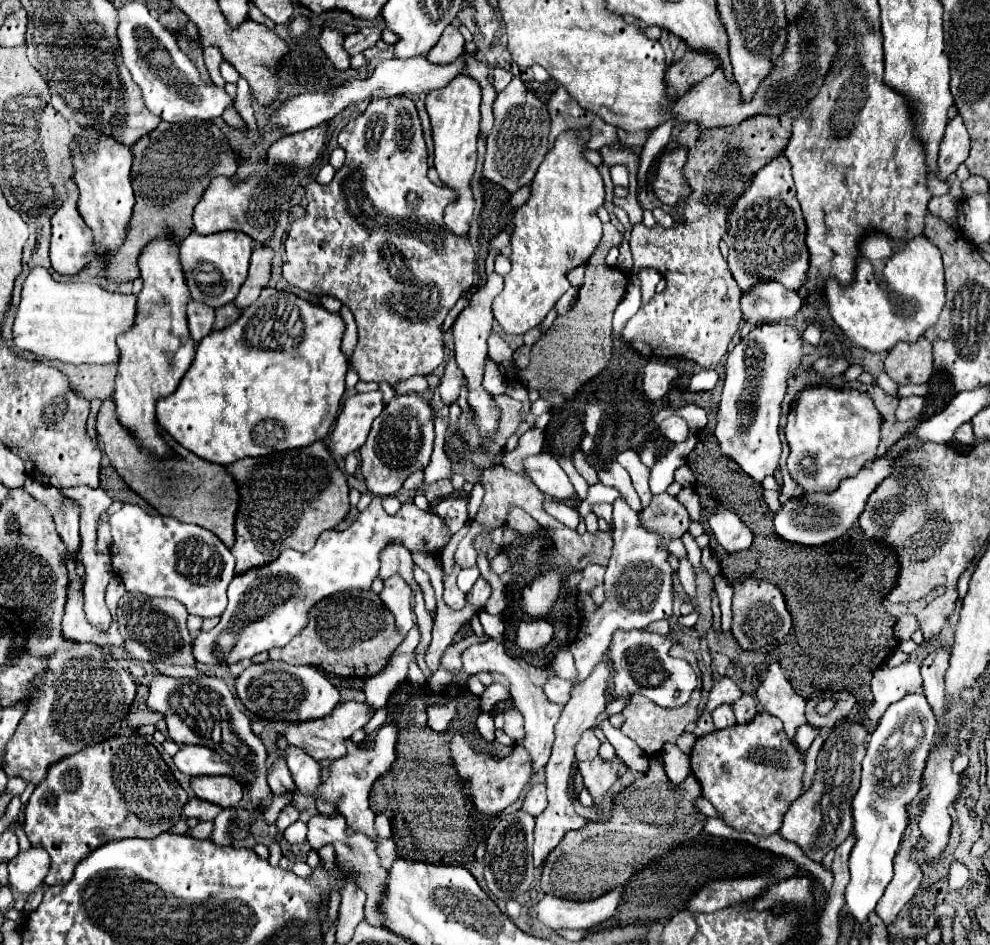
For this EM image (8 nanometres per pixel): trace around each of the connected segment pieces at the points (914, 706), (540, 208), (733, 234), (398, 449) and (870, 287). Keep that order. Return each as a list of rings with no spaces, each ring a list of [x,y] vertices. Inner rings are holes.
[[[922,693],[906,695],[906,697],[900,699],[898,703],[890,705],[888,711],[884,713],[884,717],[880,719],[876,731],[870,735],[868,751],[866,751],[866,757],[864,757],[864,761],[862,761],[860,789],[858,789],[856,797],[852,799],[852,819],[854,819],[854,837],[856,837],[856,843],[854,843],[852,851],[850,851],[850,883],[848,883],[848,887],[846,887],[848,911],[850,911],[850,915],[852,915],[854,919],[858,919],[858,921],[866,921],[866,919],[868,919],[870,911],[876,907],[876,903],[880,901],[880,897],[882,897],[886,885],[888,885],[890,879],[892,879],[892,859],[894,859],[894,855],[896,855],[896,851],[898,851],[898,847],[900,847],[900,841],[902,841],[902,837],[904,837],[904,831],[906,831],[906,827],[908,827],[908,811],[906,811],[906,807],[908,807],[908,803],[910,803],[910,801],[918,795],[918,791],[920,791],[920,781],[922,781],[922,773],[924,773],[924,765],[926,765],[928,753],[930,753],[932,743],[934,743],[934,735],[936,735],[936,717],[934,717],[934,713],[932,713],[932,709],[930,709],[930,705],[928,705],[928,701],[926,701],[926,697],[924,697]],[[910,711],[918,711],[918,713],[920,713],[926,735],[924,735],[922,743],[914,749],[914,755],[912,755],[912,759],[910,759],[910,765],[912,765],[914,773],[910,773],[908,781],[904,781],[902,785],[894,787],[892,791],[886,791],[884,785],[880,785],[878,779],[874,777],[874,767],[880,763],[880,749],[884,747],[886,739],[888,739],[890,733],[896,729],[896,725],[898,725],[902,719],[906,719],[906,715],[908,715]]]
[[[566,131],[544,157],[532,181],[532,197],[514,213],[512,271],[504,277],[504,291],[494,299],[494,319],[508,335],[524,335],[540,325],[556,301],[570,289],[568,271],[586,263],[602,239],[602,221],[596,209],[604,205],[604,183],[582,151],[588,131]]]
[[[784,155],[774,157],[754,175],[750,187],[736,201],[728,219],[728,233],[722,239],[730,247],[730,271],[744,293],[760,285],[760,281],[780,281],[792,291],[800,291],[804,287],[810,261],[806,247],[806,223],[796,199],[790,163]]]
[[[396,395],[374,421],[366,445],[360,449],[360,469],[366,479],[368,491],[374,495],[394,495],[410,473],[424,469],[430,461],[434,447],[432,407],[420,395]]]
[[[868,231],[862,237],[862,245],[858,249],[856,257],[856,271],[854,279],[848,285],[842,285],[840,281],[828,279],[826,283],[826,301],[828,311],[834,319],[834,323],[844,331],[848,339],[852,339],[856,345],[872,351],[872,353],[886,353],[890,351],[898,341],[914,343],[918,337],[924,335],[928,327],[932,327],[938,321],[938,315],[944,307],[946,299],[946,287],[944,287],[944,267],[942,257],[936,245],[932,245],[924,235],[914,237],[910,241],[892,241],[884,233]]]

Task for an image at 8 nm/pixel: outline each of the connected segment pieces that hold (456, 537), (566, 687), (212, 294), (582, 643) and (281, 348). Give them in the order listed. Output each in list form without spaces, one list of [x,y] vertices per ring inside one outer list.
[[[470,523],[468,525],[464,525],[458,533],[454,533],[452,535],[452,539],[450,539],[450,543],[448,543],[448,547],[444,549],[444,553],[442,553],[442,567],[444,567],[444,573],[448,573],[448,571],[452,571],[452,565],[454,565],[454,551],[456,551],[456,547],[458,547],[458,543],[462,541],[462,537],[468,533],[468,529],[470,529]]]
[[[548,679],[546,685],[543,685],[544,693],[548,700],[552,703],[560,703],[560,705],[566,705],[570,699],[570,692],[572,690],[572,685],[564,679]]]
[[[222,231],[212,235],[190,233],[180,243],[180,259],[184,265],[184,275],[194,301],[210,307],[222,307],[236,299],[242,283],[248,275],[248,263],[252,255],[252,239],[240,231]]]
[[[622,497],[614,503],[612,541],[614,553],[604,575],[606,601],[596,613],[582,616],[578,638],[569,647],[578,675],[582,677],[588,677],[594,671],[594,665],[604,657],[606,645],[610,643],[614,629],[644,629],[650,623],[668,619],[672,615],[674,569],[668,563],[670,553],[664,545],[660,545],[662,539],[656,533],[638,527],[638,513],[634,513]]]
[[[266,287],[260,293],[260,297],[248,309],[242,311],[242,317],[238,321],[234,321],[226,329],[212,331],[208,337],[204,337],[198,343],[194,361],[192,361],[190,369],[186,371],[186,377],[176,387],[176,393],[172,393],[168,397],[160,397],[160,401],[156,405],[156,415],[158,415],[160,427],[166,433],[170,433],[170,437],[174,441],[178,441],[182,447],[186,447],[194,455],[198,455],[198,457],[202,457],[210,463],[220,463],[220,465],[230,465],[230,463],[234,463],[238,459],[244,459],[244,457],[260,457],[260,455],[270,455],[270,453],[276,453],[276,451],[296,449],[296,447],[312,445],[314,441],[324,439],[328,435],[330,427],[332,427],[332,421],[336,419],[340,399],[344,395],[344,375],[346,375],[348,365],[346,365],[346,355],[340,351],[342,333],[344,333],[344,321],[338,313],[328,313],[324,307],[312,305],[312,303],[292,295],[292,293]]]

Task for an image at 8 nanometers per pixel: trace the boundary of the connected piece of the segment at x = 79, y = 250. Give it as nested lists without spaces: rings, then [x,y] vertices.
[[[74,181],[66,183],[68,187],[68,199],[66,203],[54,213],[52,217],[52,243],[50,243],[50,259],[52,259],[52,269],[60,275],[78,275],[84,267],[88,267],[94,259],[96,259],[96,251],[92,249],[94,241],[92,241],[92,231],[88,229],[88,225],[84,223],[84,219],[80,217],[78,209],[76,209],[76,201],[78,201],[78,189],[74,185]]]

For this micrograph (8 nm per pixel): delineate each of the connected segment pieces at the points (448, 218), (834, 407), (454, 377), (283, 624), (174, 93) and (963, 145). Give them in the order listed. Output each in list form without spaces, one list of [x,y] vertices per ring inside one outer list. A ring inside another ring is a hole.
[[[460,73],[446,87],[434,89],[426,95],[424,105],[432,123],[432,139],[434,139],[434,167],[440,179],[458,193],[458,199],[448,205],[444,213],[444,223],[456,235],[468,233],[470,219],[474,213],[474,199],[470,191],[470,179],[476,169],[476,143],[480,131],[480,101],[482,89],[478,81]]]
[[[830,385],[802,389],[790,405],[784,427],[790,445],[788,469],[792,479],[806,493],[832,493],[842,479],[854,477],[864,465],[874,461],[882,439],[880,425],[880,411],[868,395],[856,389],[834,389]]]
[[[450,359],[446,363],[446,369],[444,369],[444,375],[440,379],[439,391],[442,401],[446,407],[450,407],[452,403],[458,401],[460,397],[460,389],[462,387],[463,372],[458,369],[456,361]]]
[[[374,497],[368,509],[346,531],[324,531],[312,551],[300,553],[286,549],[280,557],[260,569],[252,569],[232,579],[228,587],[228,607],[220,617],[220,623],[212,631],[202,631],[192,645],[192,655],[198,663],[206,665],[232,665],[244,657],[270,651],[272,647],[284,647],[296,637],[308,623],[308,611],[328,595],[348,589],[370,589],[380,569],[380,551],[390,541],[404,543],[410,551],[426,551],[438,555],[450,539],[450,531],[438,515],[432,511],[420,511],[414,503],[400,507],[396,515],[388,515],[382,509],[382,499]],[[240,625],[240,631],[232,629]]]
[[[128,1],[128,5],[118,9],[118,21],[118,39],[124,65],[130,69],[132,79],[140,85],[146,107],[154,115],[168,123],[180,123],[188,119],[212,121],[222,117],[222,113],[232,107],[234,101],[222,87],[202,81],[194,61],[190,61],[188,55],[180,51],[174,37],[160,25],[160,21],[150,17],[146,3]]]
[[[960,117],[948,121],[946,131],[942,135],[940,141],[940,149],[938,149],[938,161],[936,161],[936,177],[940,177],[940,181],[946,181],[968,157],[970,151],[970,139],[968,139],[968,131],[962,123]]]

